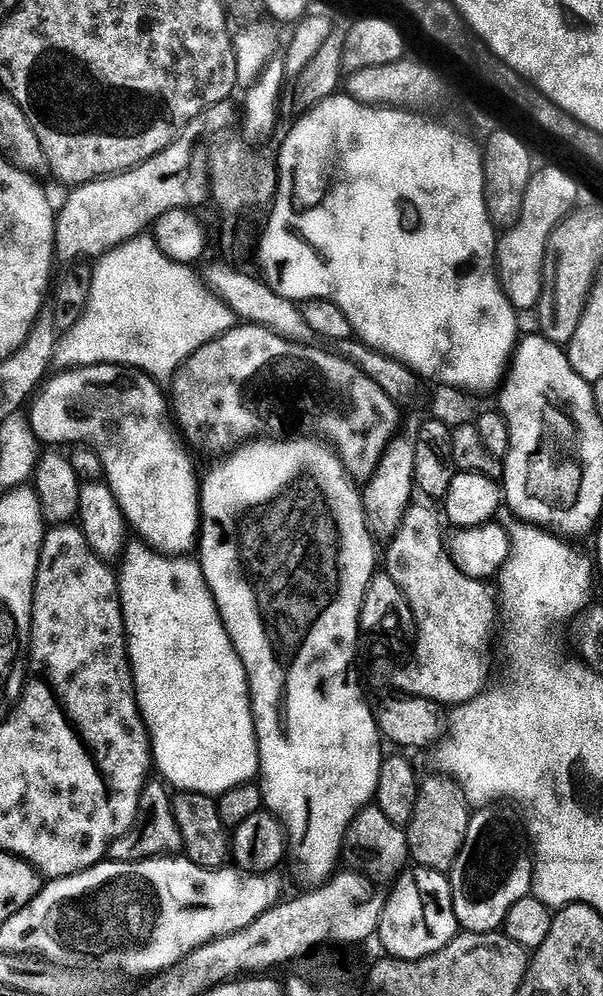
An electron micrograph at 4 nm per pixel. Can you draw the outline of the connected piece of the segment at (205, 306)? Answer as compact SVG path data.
M141 234L124 244L111 248L95 261L96 269L90 272L92 285L88 309L84 317L66 334L59 337L55 363L64 370L73 366L100 364L125 365L137 369L157 382L171 381L184 363L214 337L212 327L216 316L228 316L227 305L179 259L172 259L159 249L152 234Z

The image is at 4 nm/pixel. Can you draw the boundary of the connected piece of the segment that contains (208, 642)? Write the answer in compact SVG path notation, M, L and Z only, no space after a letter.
M144 542L129 543L122 552L124 565L118 568L120 586L120 605L124 611L124 630L128 662L132 665L132 682L136 685L136 703L140 706L140 714L144 717L144 725L152 742L152 754L155 767L165 781L173 789L181 792L201 792L216 798L222 792L229 792L239 784L246 784L257 779L260 770L260 745L256 742L256 719L252 717L252 698L248 690L248 672L238 658L232 645L230 634L224 628L220 612L216 609L216 599L212 596L210 586L206 582L204 572L199 563L192 558L181 558L176 554L157 552L155 548Z

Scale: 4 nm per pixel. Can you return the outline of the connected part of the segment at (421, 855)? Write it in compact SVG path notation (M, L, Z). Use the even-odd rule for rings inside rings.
M448 774L424 778L419 785L413 816L406 827L411 861L417 867L449 871L468 836L471 813L464 788L458 780Z

